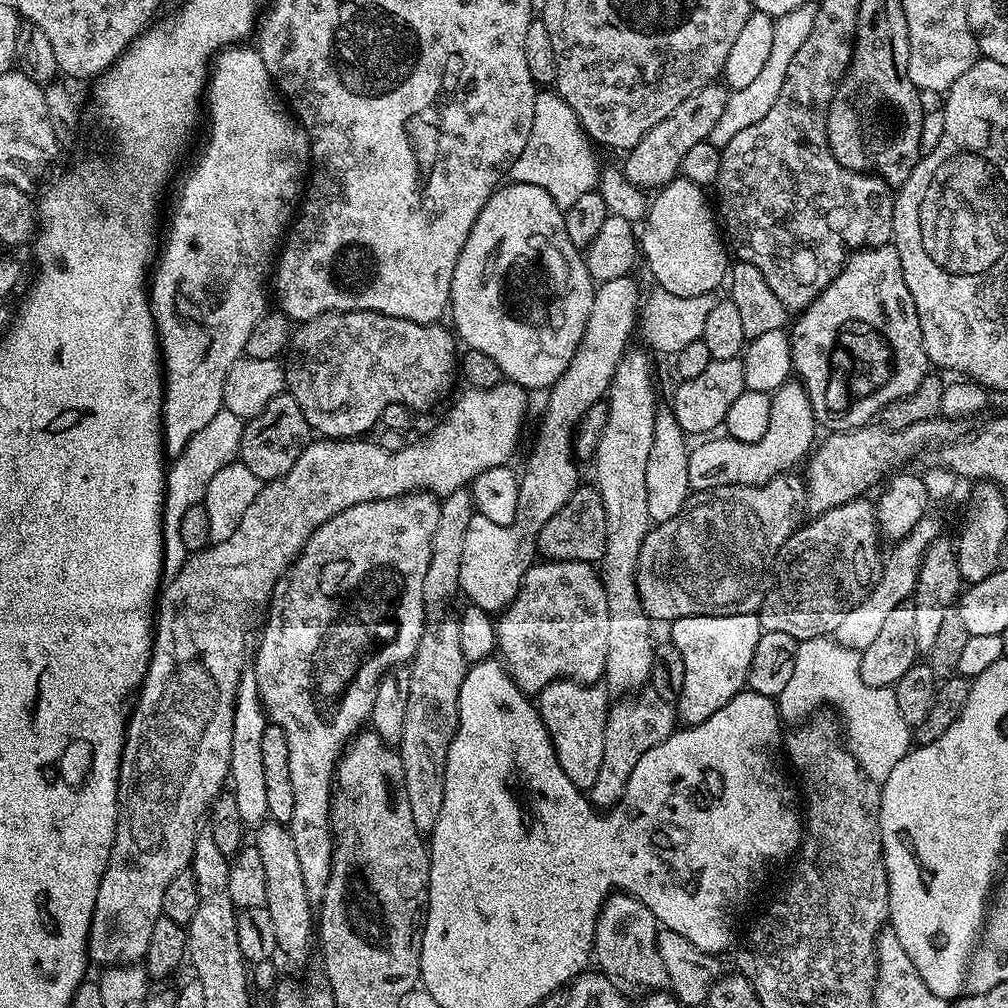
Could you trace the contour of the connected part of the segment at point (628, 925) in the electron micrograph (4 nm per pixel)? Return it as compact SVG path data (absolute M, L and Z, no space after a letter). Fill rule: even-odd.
M613 891L600 908L592 950L599 971L615 980L617 985L640 990L664 990L669 987L666 966L658 955L656 916L636 896L627 892Z

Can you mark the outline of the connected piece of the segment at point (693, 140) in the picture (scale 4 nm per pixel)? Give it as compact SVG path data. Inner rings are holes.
M713 82L702 86L682 106L678 106L671 114L666 114L662 122L648 130L633 148L627 151L622 171L624 177L630 183L641 190L659 190L669 181L680 176L682 157L688 153L690 146L711 137L714 126L718 124L718 118L722 118L722 110L726 110L729 89L724 89L720 82Z

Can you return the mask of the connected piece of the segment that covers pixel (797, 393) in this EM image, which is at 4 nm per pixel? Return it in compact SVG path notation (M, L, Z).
M787 382L771 393L770 426L766 434L753 444L738 444L716 438L704 438L693 447L689 454L689 486L697 492L709 492L718 486L731 484L764 484L767 480L787 473L794 464L813 451L817 443L818 425L816 415L808 401L804 385L799 382Z

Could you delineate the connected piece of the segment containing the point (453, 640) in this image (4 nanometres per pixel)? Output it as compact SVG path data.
M455 619L425 629L409 668L410 698L406 702L406 722L402 726L398 751L406 778L406 796L410 798L410 810L414 810L414 826L418 826L422 834L430 834L442 810L446 754L460 725L458 698L468 669Z

